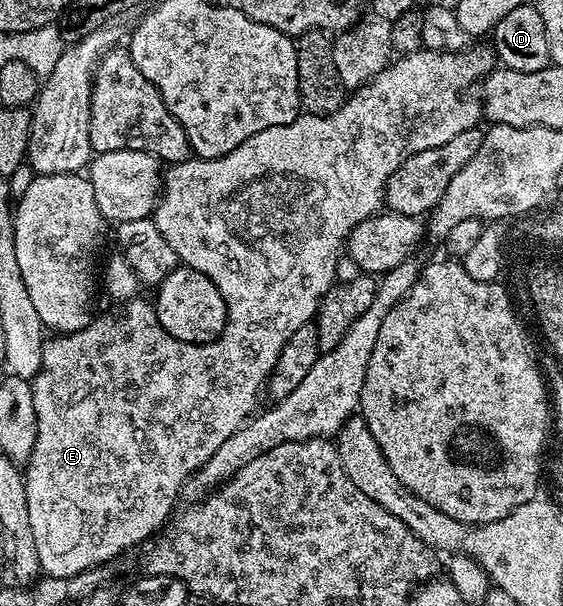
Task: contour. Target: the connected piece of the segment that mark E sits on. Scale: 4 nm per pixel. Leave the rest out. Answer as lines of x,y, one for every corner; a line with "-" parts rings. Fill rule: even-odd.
472,45
467,50
457,52
419,49
408,54
401,54
398,58
400,59
394,60
389,67
382,68
369,83
367,80
359,89
353,90
345,98
343,105
334,113
329,115
301,114
293,123
262,129
258,133
254,133
254,137
250,137
245,143
238,145
222,157
217,159
189,157
184,162
175,164
169,170
172,172
168,175
168,192
165,195
163,192
162,198
154,208
154,222
156,228
162,233
162,237
166,237
166,241
170,241
170,245
176,251
177,260
186,261
187,266
200,271
206,277
210,277
214,281
218,293
222,293
228,306
228,324
214,342
191,343
189,347
180,347
182,341
177,341
177,343
172,343
172,347
160,347
160,339
152,339
152,331
148,331
148,327
136,327
136,319
124,319
124,323
120,323
116,317
93,318
82,329
53,334
45,342
42,349
42,367
35,379
31,380
32,392
34,393
34,413
38,417
38,433
34,441
34,449
26,464
26,474
23,476
30,513
30,526
34,531
34,542
37,545
38,557
40,558
40,570
44,575
74,577
74,573
82,573
91,567
119,560
119,555
127,547
132,547
135,543
140,542
143,544
157,534
158,528
161,528
169,516
173,514
172,505
176,498
178,500
181,498
184,482
191,479
200,470
202,464
210,461
210,457
216,452
218,445
222,445
222,441
229,439
239,427
244,426
249,416
257,410
256,398
259,397
260,391
262,395
265,390
268,376
272,374
274,365
278,361
278,353
282,353
282,345
286,345
290,333
294,333
294,329
302,329
302,325
313,322
316,312
320,309
321,299
338,279
336,266
340,263
340,255
342,259
346,251
346,241
338,241
338,239
347,240
353,227
381,210
384,203
384,187
388,183
388,178
396,172
398,165
406,156
422,153
422,149
446,145
446,141
450,141
450,137
458,137
458,133
475,127
481,122
479,120
482,119
481,100
479,98
467,99
466,96
460,95
460,91
466,90
471,83
477,82
476,84
479,84
485,76
494,70
494,51
491,46
475,47
-
266,170
296,171
297,174
301,174
307,179
318,181
326,193
324,205
335,229
334,234
330,235
326,241
320,241
322,237
316,237
316,241
312,241
312,243
308,241
308,245
302,249
300,261
296,261
292,275
282,279
282,281
274,281
270,277
270,273
266,273
266,269
260,267
262,259
258,255
250,255
250,251
244,251
244,247
252,247
252,227
260,227
260,223
264,223
264,187
268,187
268,183
260,183
259,173

